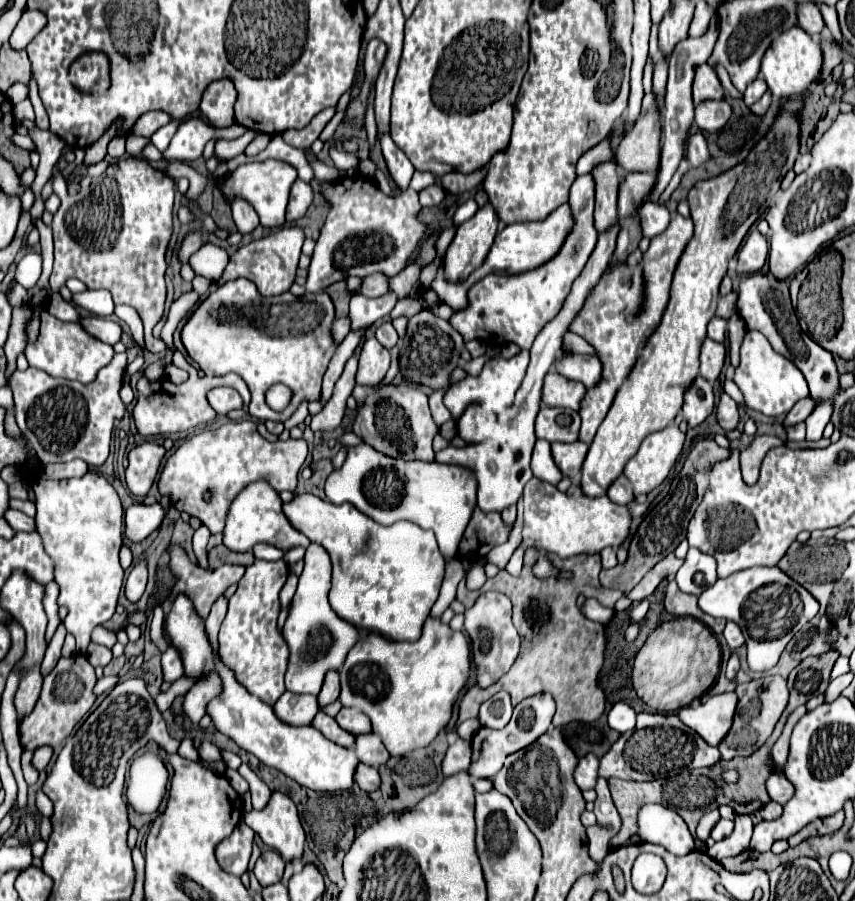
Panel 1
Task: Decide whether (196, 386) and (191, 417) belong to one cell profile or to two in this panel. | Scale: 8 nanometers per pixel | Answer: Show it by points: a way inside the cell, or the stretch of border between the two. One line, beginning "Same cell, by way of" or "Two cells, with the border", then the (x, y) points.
Same cell, by way of (191, 402)

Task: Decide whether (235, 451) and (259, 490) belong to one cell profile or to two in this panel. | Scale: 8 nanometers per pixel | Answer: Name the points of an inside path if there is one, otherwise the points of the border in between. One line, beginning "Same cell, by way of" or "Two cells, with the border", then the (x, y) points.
Two cells, with the border (223, 534), (231, 502), (234, 502), (234, 499), (242, 492), (242, 489), (245, 489), (250, 483), (266, 478), (270, 482), (271, 488), (279, 492)

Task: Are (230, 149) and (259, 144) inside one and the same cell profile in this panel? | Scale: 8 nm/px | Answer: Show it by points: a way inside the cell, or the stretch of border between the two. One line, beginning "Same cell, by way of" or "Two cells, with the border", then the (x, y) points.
Two cells, with the border (244, 152), (247, 146), (255, 139), (255, 136), (257, 136), (258, 133)

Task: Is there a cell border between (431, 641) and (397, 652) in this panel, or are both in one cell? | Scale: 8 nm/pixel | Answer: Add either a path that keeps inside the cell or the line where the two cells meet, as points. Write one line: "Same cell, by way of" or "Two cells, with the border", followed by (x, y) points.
Same cell, by way of (414, 647)

